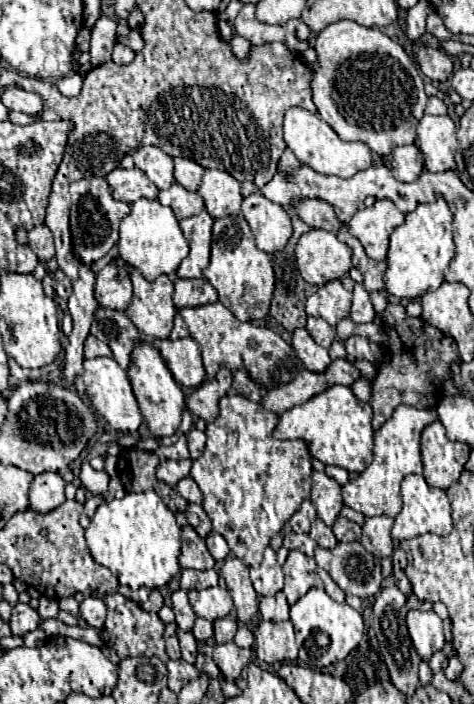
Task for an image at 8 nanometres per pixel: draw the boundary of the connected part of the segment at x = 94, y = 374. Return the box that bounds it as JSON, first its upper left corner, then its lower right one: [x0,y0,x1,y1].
[83,358,141,432]

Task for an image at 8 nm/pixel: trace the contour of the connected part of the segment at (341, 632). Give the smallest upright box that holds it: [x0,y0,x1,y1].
[291,588,363,668]

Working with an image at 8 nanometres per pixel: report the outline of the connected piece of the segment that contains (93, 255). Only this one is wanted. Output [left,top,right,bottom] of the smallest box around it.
[71,178,131,264]

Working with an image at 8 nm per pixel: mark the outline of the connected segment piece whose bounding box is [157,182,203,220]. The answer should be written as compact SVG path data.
M173 182L171 188L167 190L161 190L159 192L159 198L157 198L163 206L169 206L173 208L175 216L179 220L187 218L187 216L193 216L195 212L201 212L203 210L203 198L197 194L197 192L191 192L187 188L183 188L181 184Z

